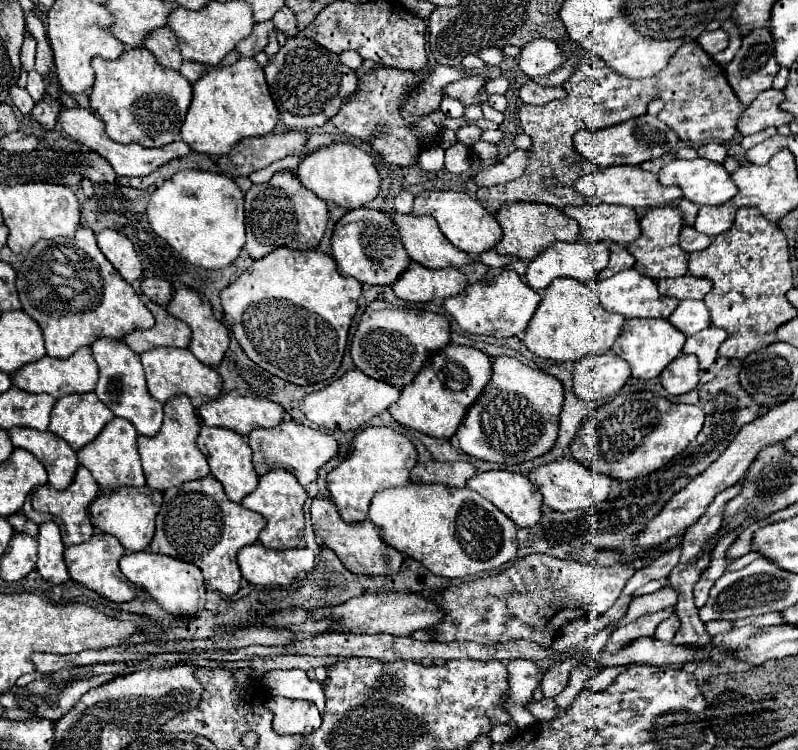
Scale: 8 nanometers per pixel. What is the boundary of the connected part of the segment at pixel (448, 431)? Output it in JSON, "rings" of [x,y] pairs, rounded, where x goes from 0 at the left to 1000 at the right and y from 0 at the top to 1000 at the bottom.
{"rings":[[[564,457],[554,468],[546,468],[534,481],[534,487],[519,503],[519,508],[504,519],[501,532],[494,540],[489,540],[486,548],[501,567],[529,575],[539,583],[564,585],[571,577],[574,567],[579,564],[581,553],[586,551],[589,540],[612,513],[614,503],[617,503],[617,481],[609,471],[594,463],[579,463]]]}

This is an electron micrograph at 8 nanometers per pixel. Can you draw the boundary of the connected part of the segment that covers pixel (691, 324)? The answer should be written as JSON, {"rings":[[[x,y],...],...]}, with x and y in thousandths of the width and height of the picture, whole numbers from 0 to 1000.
{"rings":[[[857,399],[847,409],[847,415],[837,423],[837,428],[850,436],[857,447],[870,447],[890,433],[890,417],[880,401]]]}

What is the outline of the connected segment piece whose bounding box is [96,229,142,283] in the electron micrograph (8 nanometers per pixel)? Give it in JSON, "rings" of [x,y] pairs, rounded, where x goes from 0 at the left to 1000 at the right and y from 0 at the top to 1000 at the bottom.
{"rings":[[[130,305],[120,313],[120,319],[123,319],[123,329],[130,337],[130,343],[135,343],[135,348],[145,356],[145,361],[160,377],[178,369],[175,345],[170,340],[165,324],[155,313],[150,313],[148,308],[140,308],[140,305]]]}

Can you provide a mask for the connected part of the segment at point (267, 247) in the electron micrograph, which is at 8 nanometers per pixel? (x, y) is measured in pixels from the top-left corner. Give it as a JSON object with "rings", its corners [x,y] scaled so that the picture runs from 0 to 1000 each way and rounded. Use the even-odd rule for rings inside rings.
{"rings":[[[348,228],[336,244],[316,247],[308,255],[308,335],[326,345],[348,329],[396,332],[411,297],[411,273],[381,252],[366,228]]]}

